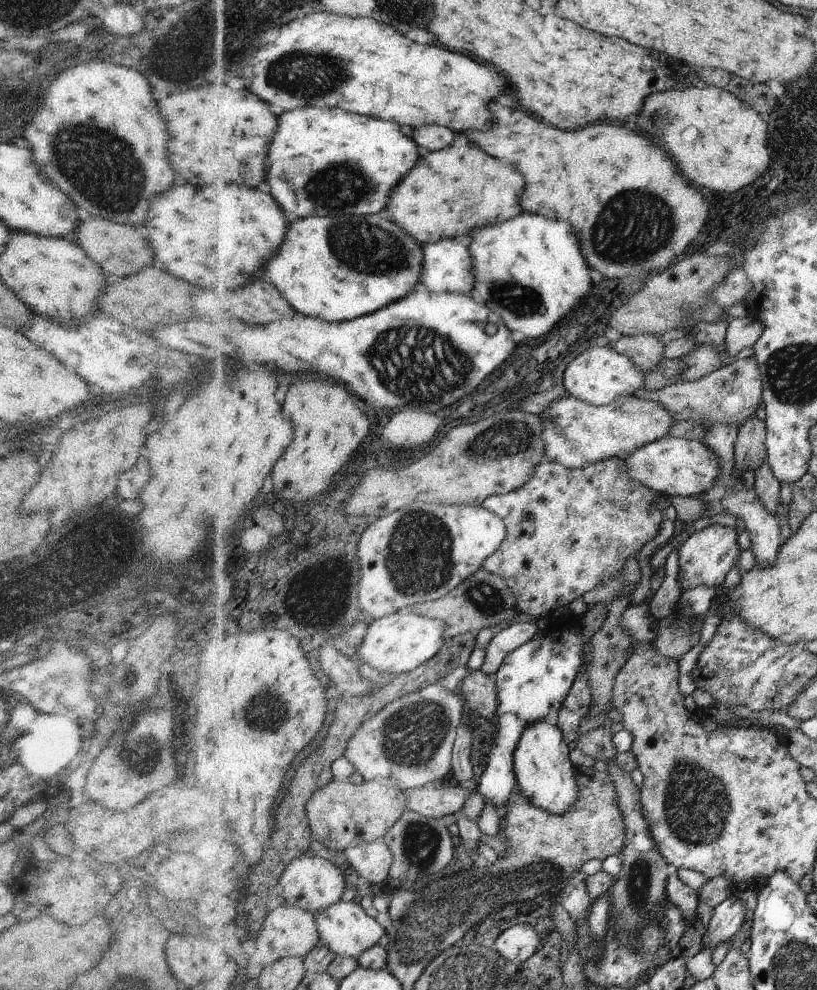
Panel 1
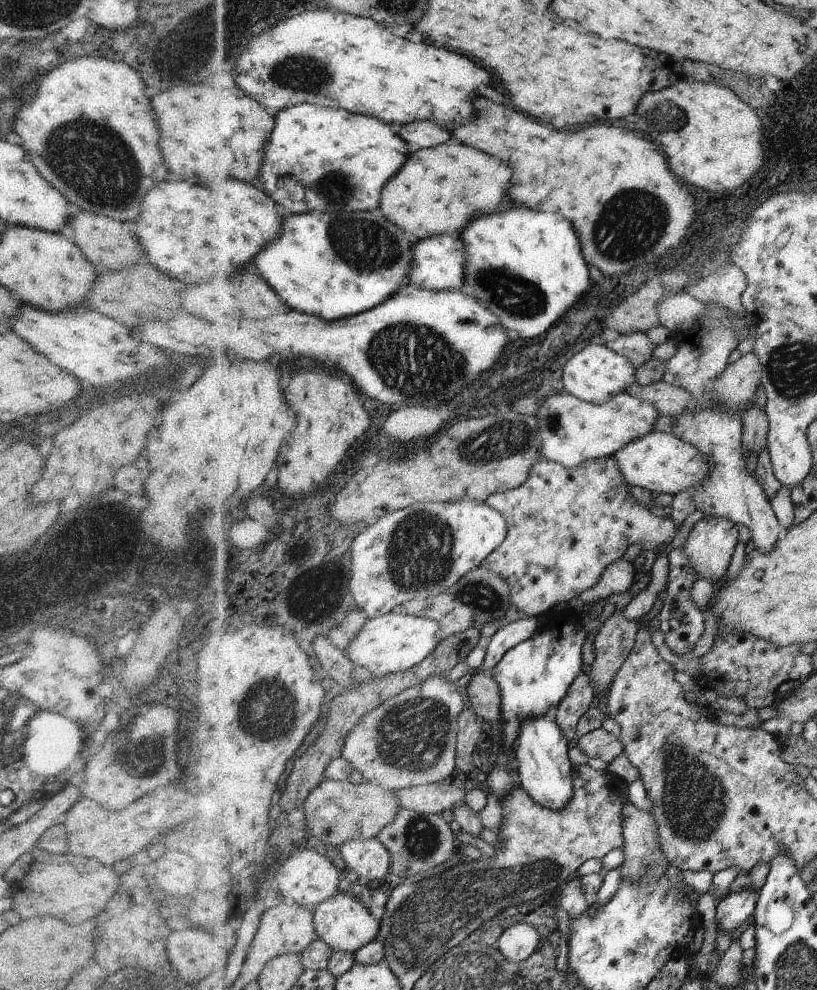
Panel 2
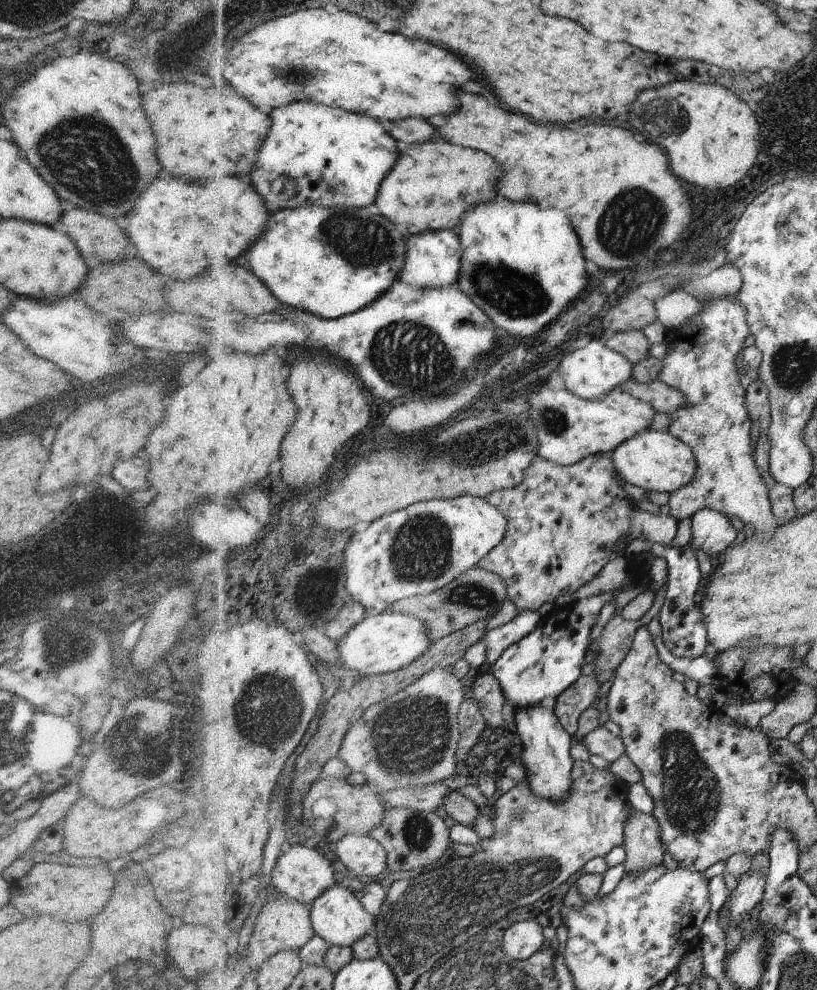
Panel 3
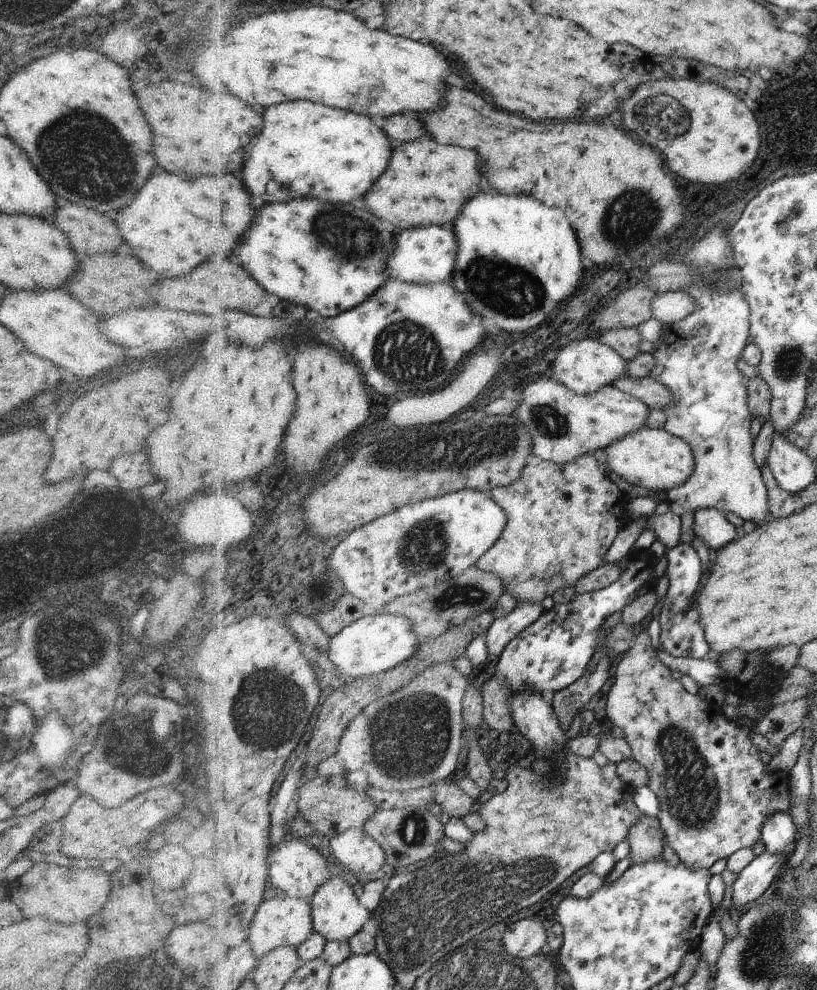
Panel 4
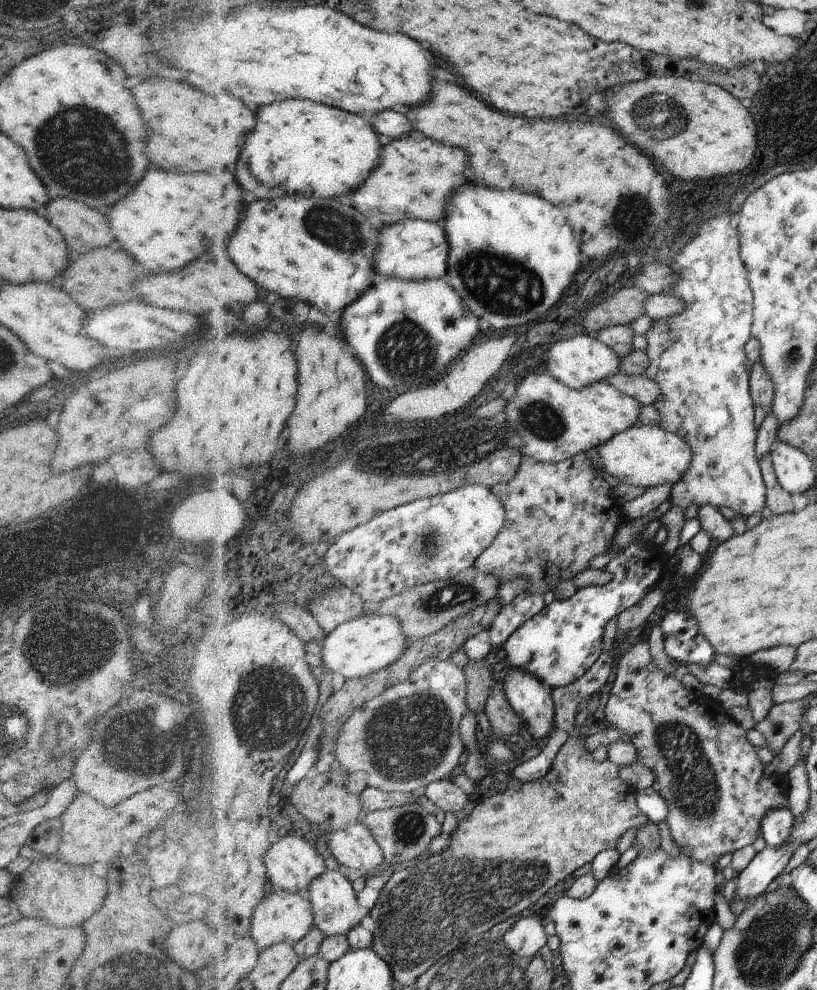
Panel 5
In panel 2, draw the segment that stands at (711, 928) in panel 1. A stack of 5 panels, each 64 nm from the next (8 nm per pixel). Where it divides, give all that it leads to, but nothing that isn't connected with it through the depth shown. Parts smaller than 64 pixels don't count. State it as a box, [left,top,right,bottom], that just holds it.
[715,886,759,934]

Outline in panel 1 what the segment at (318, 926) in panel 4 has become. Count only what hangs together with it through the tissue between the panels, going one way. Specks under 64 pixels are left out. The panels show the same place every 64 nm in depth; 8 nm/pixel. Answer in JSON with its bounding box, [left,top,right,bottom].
[317,899,386,958]

